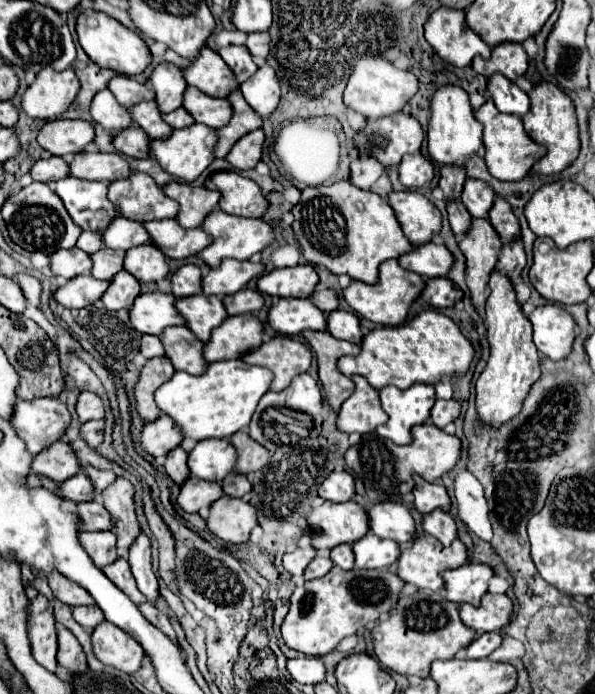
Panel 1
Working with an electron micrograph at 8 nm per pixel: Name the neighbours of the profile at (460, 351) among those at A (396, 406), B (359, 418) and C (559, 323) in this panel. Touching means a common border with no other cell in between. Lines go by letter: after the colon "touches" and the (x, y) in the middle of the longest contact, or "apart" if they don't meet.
A: touches (407, 387)
B: touches (366, 381)
C: apart

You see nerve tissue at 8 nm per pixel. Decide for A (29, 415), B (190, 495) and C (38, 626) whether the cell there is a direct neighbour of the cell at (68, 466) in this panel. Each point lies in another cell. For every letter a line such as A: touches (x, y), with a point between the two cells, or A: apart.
A: touches (48, 446)
B: apart
C: apart

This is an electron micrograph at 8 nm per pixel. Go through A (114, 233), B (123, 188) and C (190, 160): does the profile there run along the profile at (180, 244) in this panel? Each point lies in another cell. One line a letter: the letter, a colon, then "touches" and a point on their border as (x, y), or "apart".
A: touches (146, 231)
B: touches (159, 219)
C: apart

